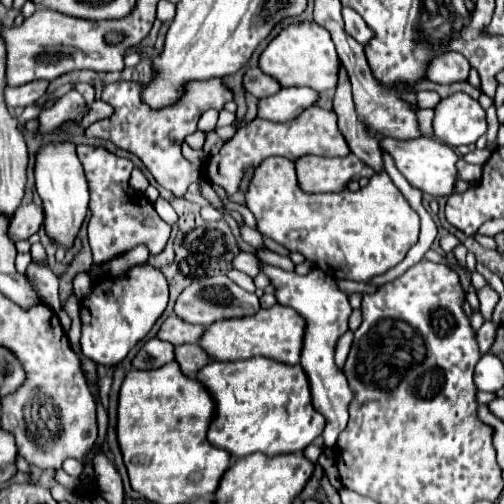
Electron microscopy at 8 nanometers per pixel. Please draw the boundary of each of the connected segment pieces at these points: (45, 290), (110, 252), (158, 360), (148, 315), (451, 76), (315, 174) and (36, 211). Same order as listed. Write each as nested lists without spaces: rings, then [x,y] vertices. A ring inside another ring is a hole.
[[[30,262],[26,276],[32,282],[32,286],[38,290],[44,304],[48,304],[52,308],[52,312],[58,314],[62,310],[62,302],[58,298],[58,276],[52,272],[48,262],[40,262],[40,264]]]
[[[80,144],[76,150],[78,150],[78,158],[84,166],[84,174],[88,176],[88,190],[90,190],[92,218],[88,222],[88,238],[90,238],[90,248],[94,254],[94,268],[90,272],[90,278],[96,280],[102,274],[100,264],[106,264],[106,262],[114,260],[116,256],[126,254],[140,244],[148,246],[152,256],[160,254],[166,248],[172,226],[166,224],[156,214],[154,206],[146,200],[146,196],[138,194],[136,190],[132,190],[128,186],[128,178],[134,168],[132,162],[126,158],[114,156],[104,148]]]
[[[154,338],[144,344],[144,348],[136,354],[132,364],[138,370],[150,370],[150,368],[160,368],[172,360],[174,360],[174,344]]]
[[[150,264],[130,270],[128,278],[112,278],[102,276],[88,298],[82,300],[80,320],[82,320],[82,352],[86,358],[116,366],[120,364],[126,354],[146,338],[152,330],[156,320],[164,314],[168,306],[168,284],[160,270],[152,268]]]
[[[450,52],[444,56],[438,56],[428,66],[428,80],[436,84],[454,84],[468,80],[470,74],[470,62],[460,56],[458,52]]]
[[[348,154],[344,158],[320,158],[320,156],[300,156],[296,162],[296,174],[300,188],[310,194],[340,192],[352,180],[372,178],[372,168],[362,160]]]
[[[34,202],[20,206],[16,210],[16,216],[12,218],[12,232],[8,232],[8,234],[14,242],[22,240],[22,238],[30,238],[32,234],[36,234],[40,230],[42,222],[44,222],[42,206],[34,204]]]

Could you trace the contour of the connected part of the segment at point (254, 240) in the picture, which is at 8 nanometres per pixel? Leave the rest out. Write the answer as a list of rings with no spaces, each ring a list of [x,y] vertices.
[[[244,224],[240,225],[240,231],[242,239],[252,245],[256,250],[264,247],[262,235],[257,230]]]

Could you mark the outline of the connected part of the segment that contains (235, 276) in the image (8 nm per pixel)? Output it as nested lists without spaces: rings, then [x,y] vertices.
[[[230,270],[228,272],[228,278],[232,278],[238,286],[242,286],[244,290],[248,290],[248,292],[254,292],[254,280],[248,276],[248,274],[244,274],[244,272],[240,272],[240,270]]]

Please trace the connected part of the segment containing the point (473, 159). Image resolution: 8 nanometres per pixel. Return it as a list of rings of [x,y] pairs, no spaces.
[[[487,148],[475,149],[474,151],[463,156],[463,159],[471,164],[484,165],[490,158],[492,152]]]

